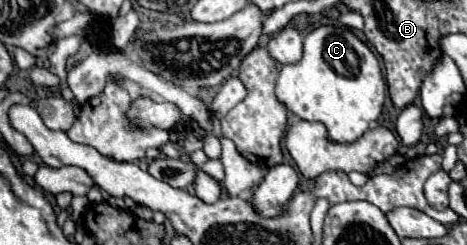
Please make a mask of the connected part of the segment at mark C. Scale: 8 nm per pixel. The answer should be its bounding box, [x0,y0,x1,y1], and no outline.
[275,24,385,142]

